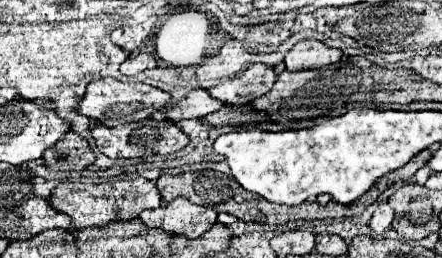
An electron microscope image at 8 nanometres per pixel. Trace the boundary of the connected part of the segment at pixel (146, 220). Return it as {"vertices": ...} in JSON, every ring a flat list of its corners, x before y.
{"vertices":[[174,199,138,215,146,227,158,227,168,235,182,235,186,239,204,235,216,223,216,217,218,213,212,207,200,207,188,199]]}

